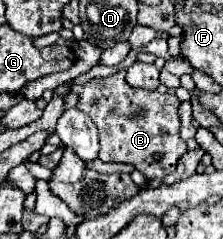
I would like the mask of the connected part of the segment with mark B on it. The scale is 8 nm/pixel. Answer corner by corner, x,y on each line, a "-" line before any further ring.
124,70
108,78
92,78
84,86
72,86
80,94
78,108
92,118
100,132
100,160
102,162
124,162
134,164
146,178
166,178
176,170
178,160
188,150
180,138
176,94
162,94
158,90
140,90
128,86

